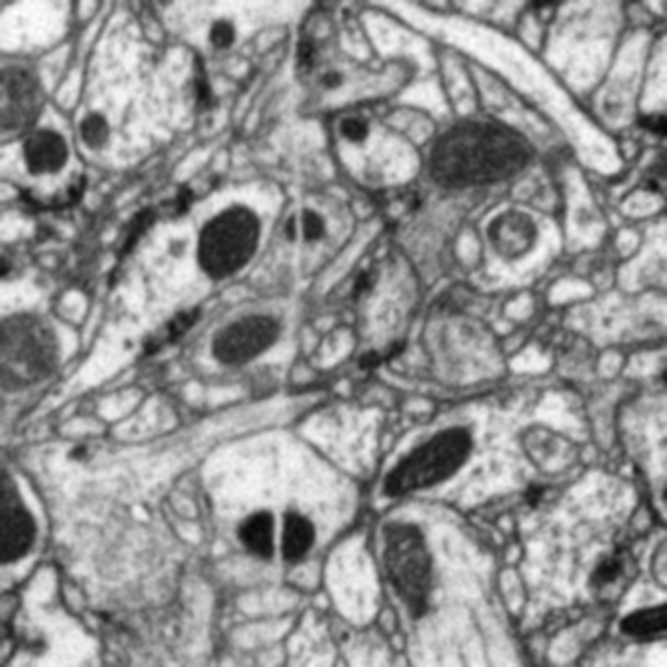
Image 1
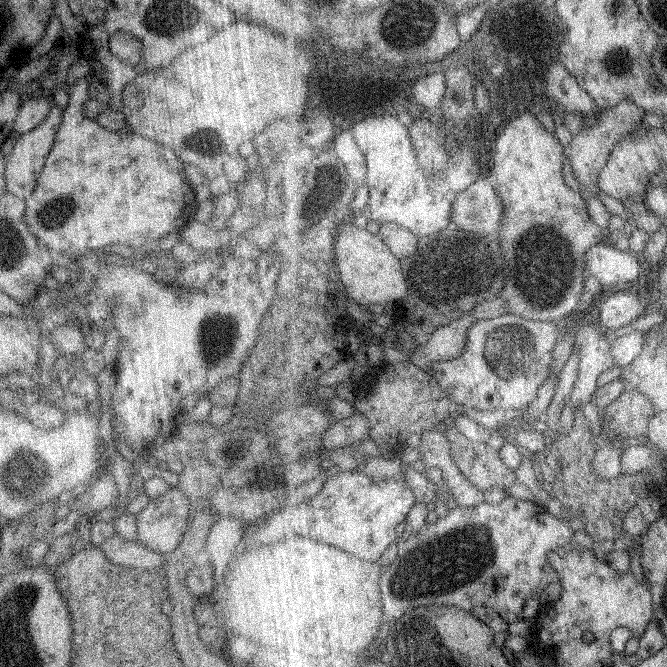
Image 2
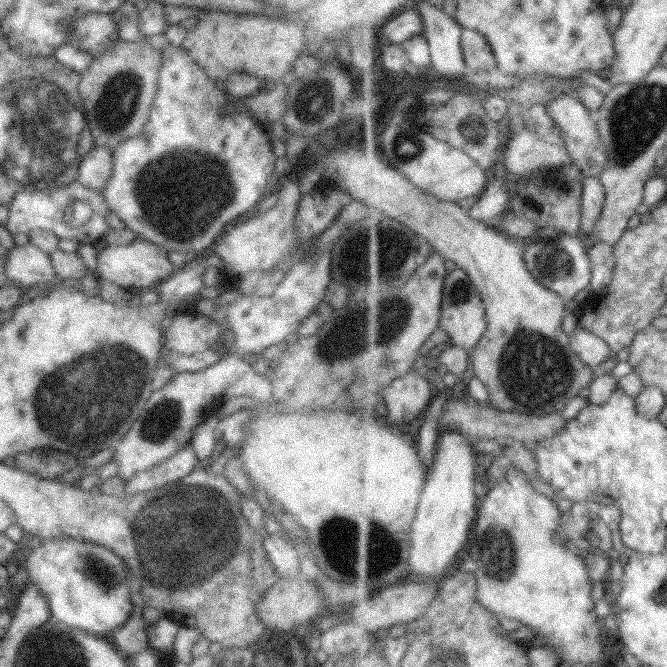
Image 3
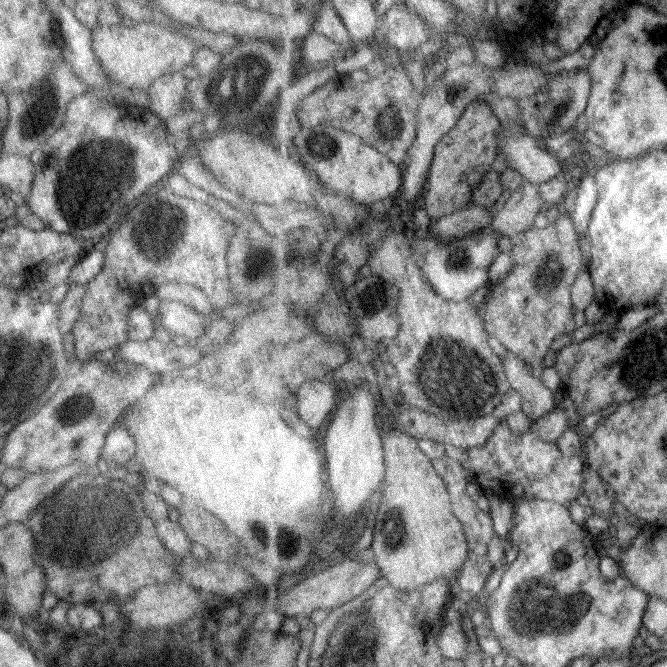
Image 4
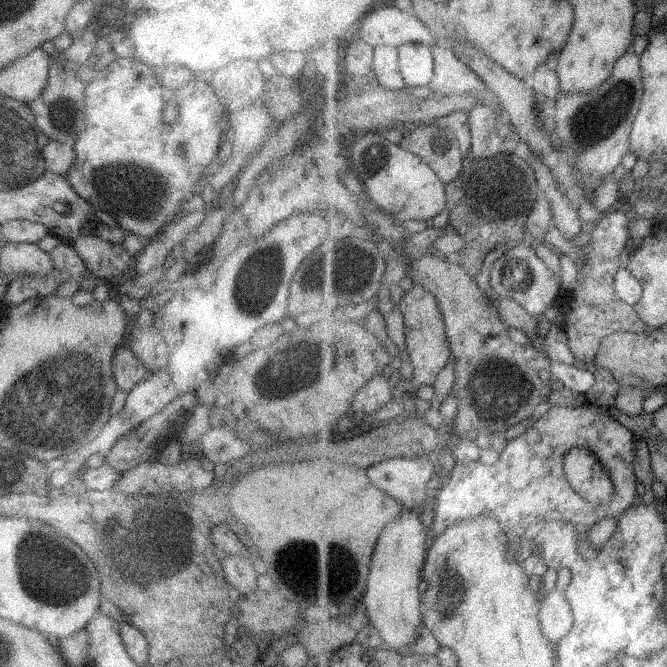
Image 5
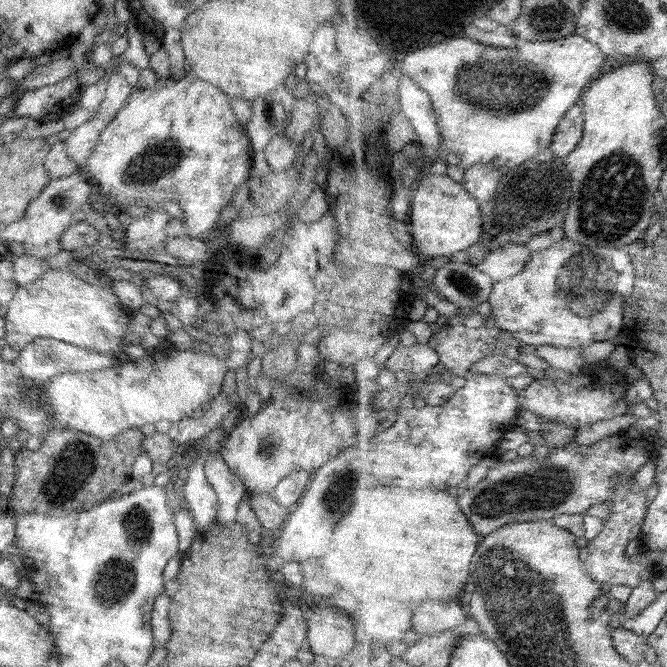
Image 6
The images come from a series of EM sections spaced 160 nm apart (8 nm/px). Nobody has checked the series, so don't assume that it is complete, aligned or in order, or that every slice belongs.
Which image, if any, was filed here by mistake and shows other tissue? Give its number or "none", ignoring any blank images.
none

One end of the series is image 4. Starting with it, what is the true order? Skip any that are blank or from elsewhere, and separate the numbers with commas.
4, 3, 5, 1, 2, 6

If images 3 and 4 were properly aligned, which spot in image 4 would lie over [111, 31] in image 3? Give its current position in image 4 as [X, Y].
[34, 28]

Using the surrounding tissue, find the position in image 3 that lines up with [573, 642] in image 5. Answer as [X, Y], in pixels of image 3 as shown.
[645, 631]

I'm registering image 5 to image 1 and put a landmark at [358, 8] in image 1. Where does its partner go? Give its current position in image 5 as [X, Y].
[390, 41]

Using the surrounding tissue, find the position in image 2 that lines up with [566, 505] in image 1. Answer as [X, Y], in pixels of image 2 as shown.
[574, 609]

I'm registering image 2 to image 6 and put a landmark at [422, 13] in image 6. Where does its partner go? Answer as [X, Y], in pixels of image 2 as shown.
[362, 93]

